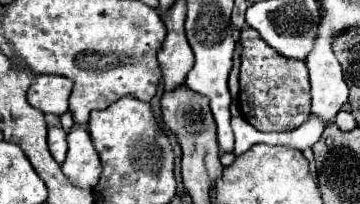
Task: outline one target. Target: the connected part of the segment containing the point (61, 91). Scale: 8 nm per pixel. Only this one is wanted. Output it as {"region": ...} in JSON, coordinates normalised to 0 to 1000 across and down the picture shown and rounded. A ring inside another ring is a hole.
{"region":[[[150,363],[100,373],[78,431],[78,500],[122,559],[172,569],[189,539],[189,471],[200,451],[200,392]]]}

